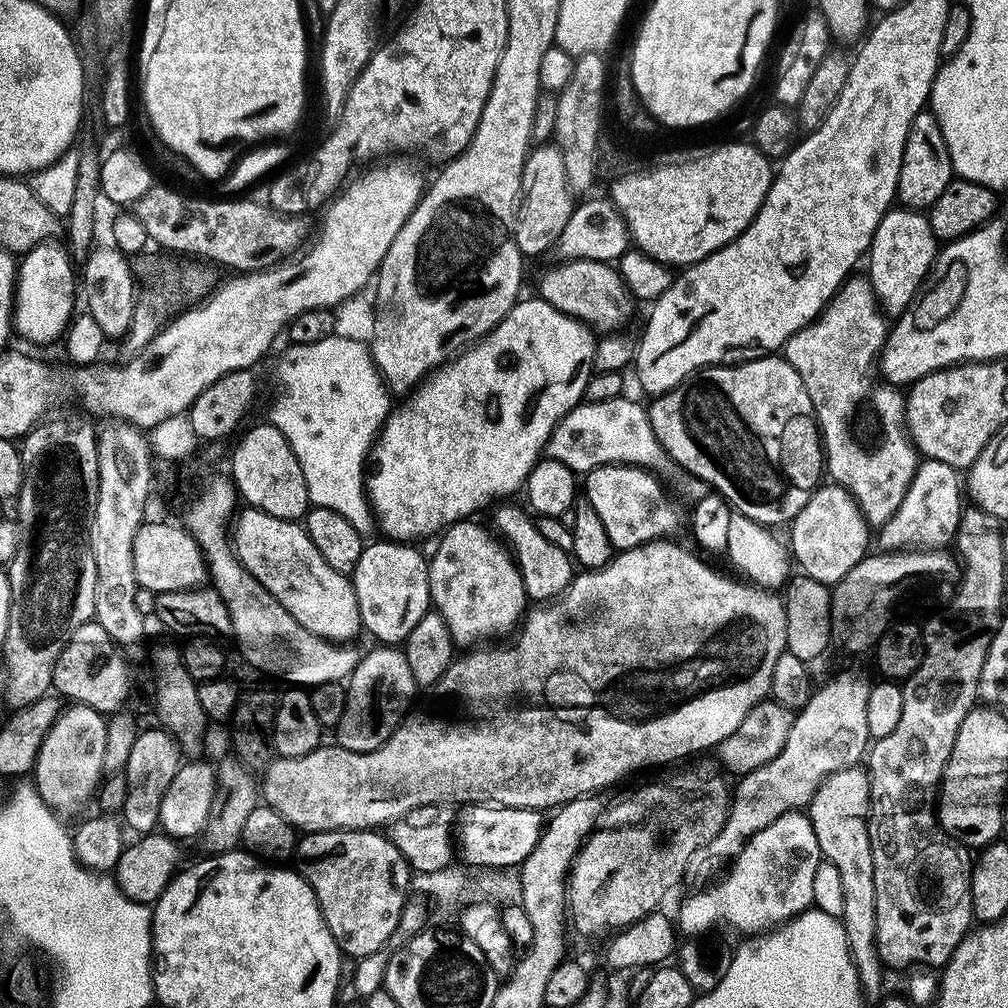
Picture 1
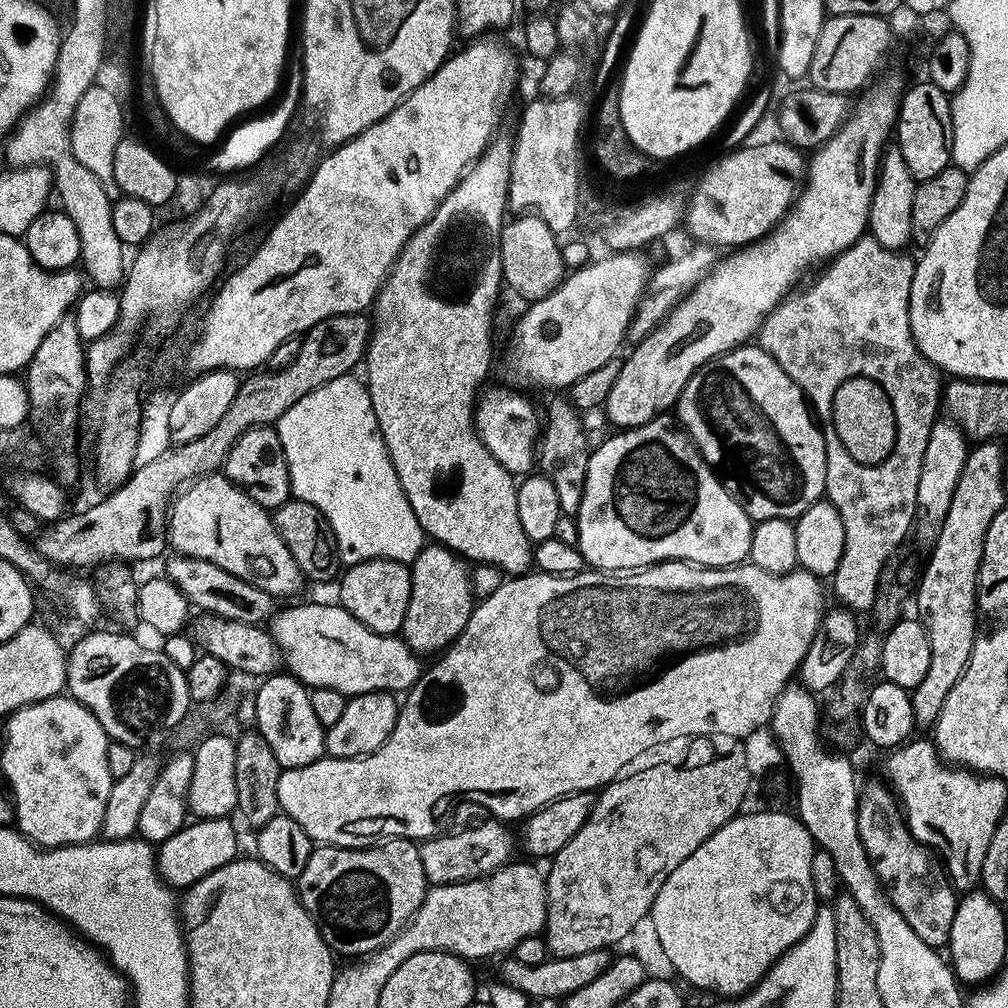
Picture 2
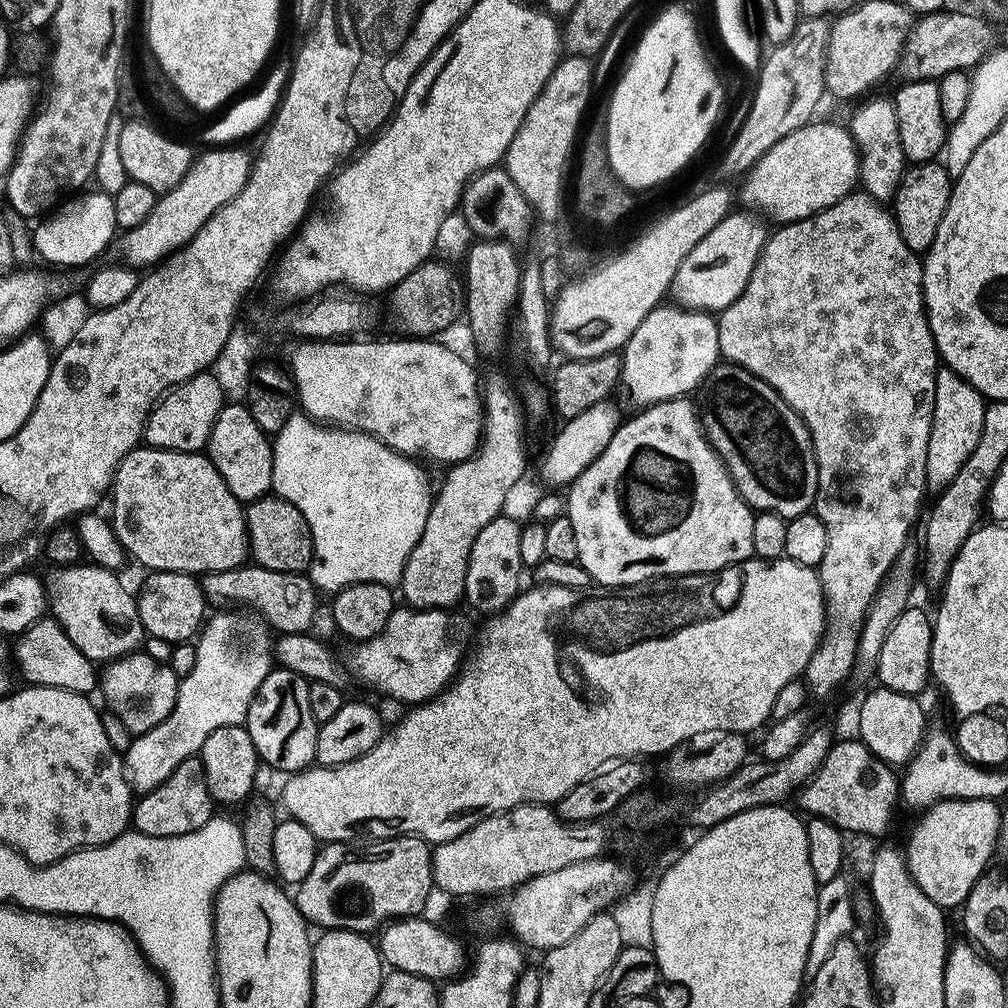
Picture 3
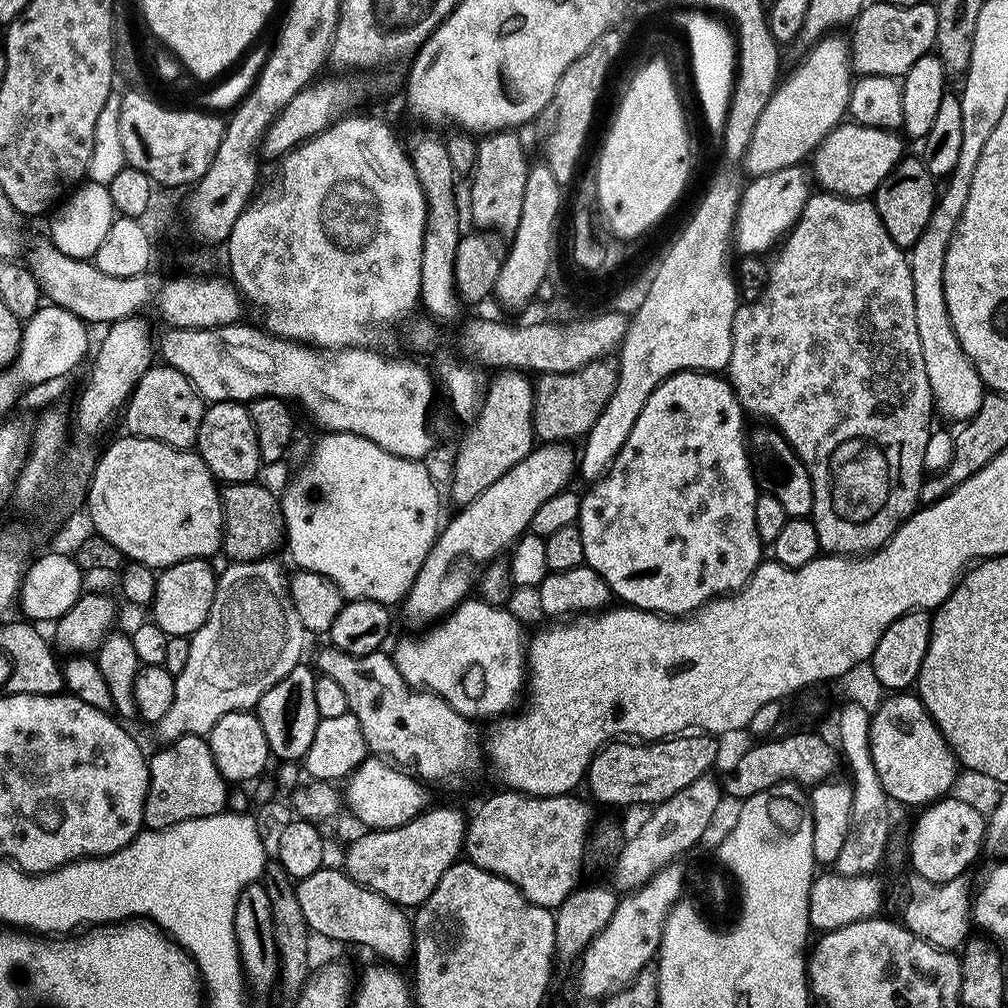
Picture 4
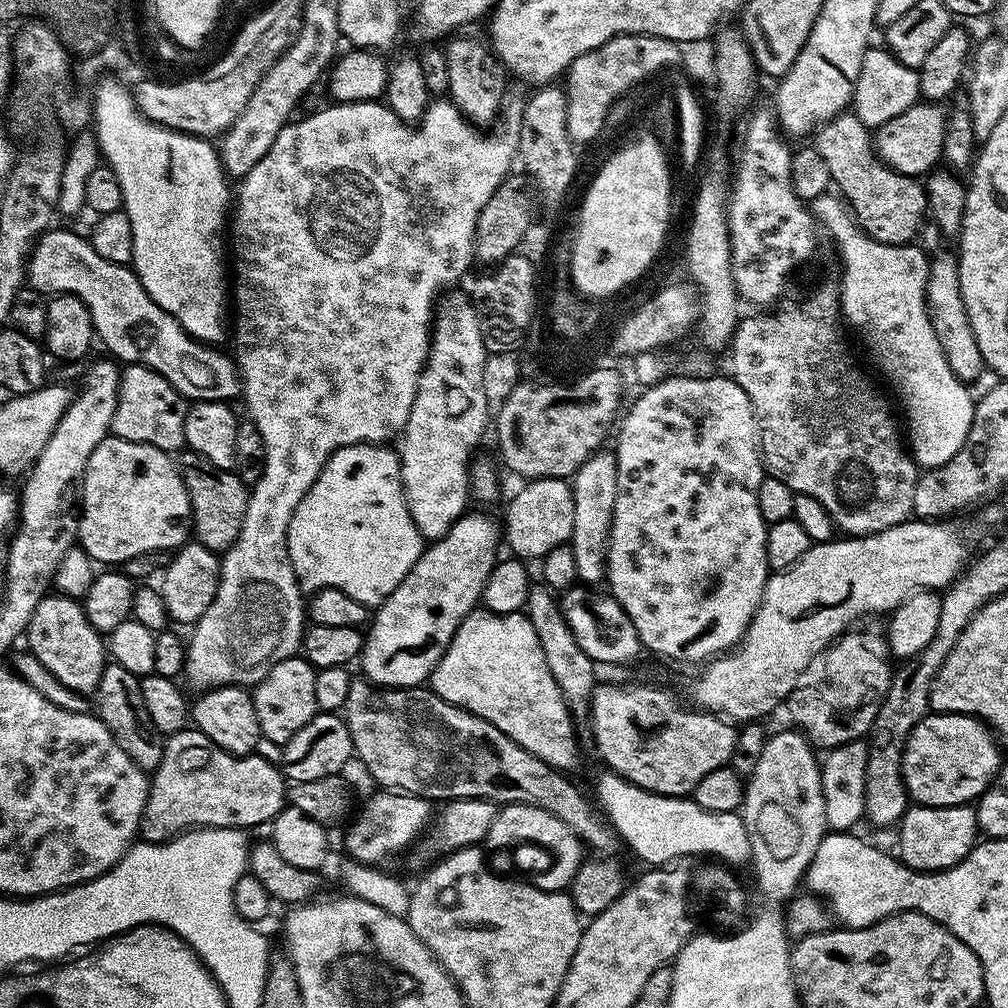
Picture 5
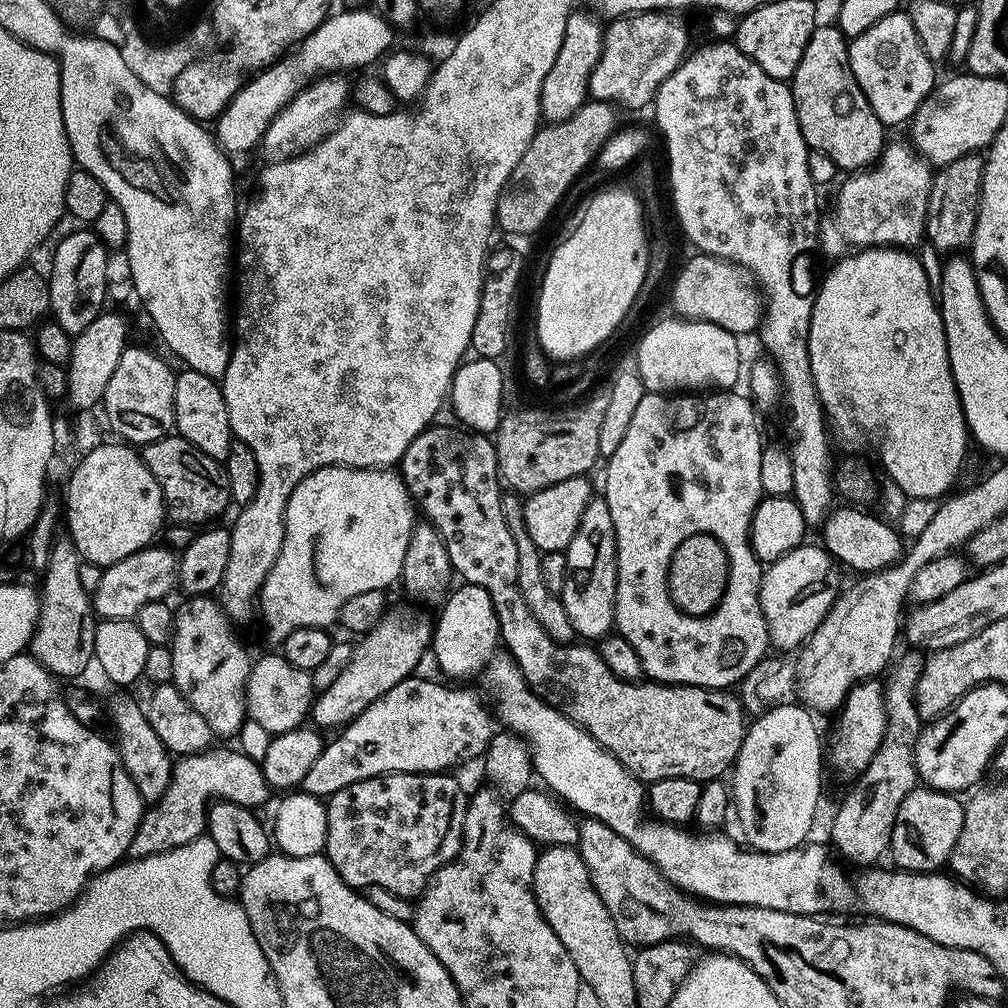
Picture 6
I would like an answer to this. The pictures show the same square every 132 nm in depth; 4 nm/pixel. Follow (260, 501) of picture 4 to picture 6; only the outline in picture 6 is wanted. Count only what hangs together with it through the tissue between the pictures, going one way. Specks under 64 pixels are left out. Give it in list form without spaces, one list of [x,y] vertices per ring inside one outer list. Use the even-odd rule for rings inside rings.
[[[169,434],[143,445],[142,455],[164,495],[167,519],[176,526],[211,525],[230,507],[229,477],[220,473],[221,461],[202,454],[184,436]]]

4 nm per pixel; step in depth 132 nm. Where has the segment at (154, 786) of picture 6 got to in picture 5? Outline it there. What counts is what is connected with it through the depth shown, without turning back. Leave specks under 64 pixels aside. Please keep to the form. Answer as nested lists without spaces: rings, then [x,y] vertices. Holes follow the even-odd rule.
[[[108,662],[102,670],[101,681],[94,693],[94,712],[110,730],[114,742],[118,742],[122,750],[126,750],[134,766],[141,768],[145,774],[151,774],[162,762],[165,737],[156,729],[154,722],[150,722],[146,702],[142,699],[140,681],[139,675],[131,673],[124,666]]]

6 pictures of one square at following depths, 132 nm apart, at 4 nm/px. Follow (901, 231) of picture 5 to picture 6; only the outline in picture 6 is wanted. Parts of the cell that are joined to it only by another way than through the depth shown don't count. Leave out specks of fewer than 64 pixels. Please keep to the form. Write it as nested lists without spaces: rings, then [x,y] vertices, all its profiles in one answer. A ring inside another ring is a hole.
[[[821,23],[810,34],[810,42],[806,42],[798,70],[794,70],[790,81],[802,138],[811,151],[829,156],[844,174],[873,167],[884,153],[886,143],[886,126],[874,114],[874,106],[862,94],[848,65],[849,43],[849,37],[839,27]]]

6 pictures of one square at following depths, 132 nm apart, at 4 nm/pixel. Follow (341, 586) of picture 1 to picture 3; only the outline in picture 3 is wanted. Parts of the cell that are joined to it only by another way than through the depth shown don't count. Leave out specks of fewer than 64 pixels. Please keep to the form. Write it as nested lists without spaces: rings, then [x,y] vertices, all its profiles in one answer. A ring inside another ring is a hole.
[[[138,446],[118,466],[112,479],[110,519],[125,553],[145,564],[153,572],[186,572],[203,574],[241,567],[249,559],[248,528],[244,524],[245,509],[230,494],[222,474],[207,455],[174,448]]]

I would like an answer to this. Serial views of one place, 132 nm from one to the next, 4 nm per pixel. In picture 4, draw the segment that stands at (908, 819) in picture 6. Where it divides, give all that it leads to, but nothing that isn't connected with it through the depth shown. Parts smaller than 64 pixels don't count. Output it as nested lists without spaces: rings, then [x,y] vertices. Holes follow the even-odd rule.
[[[941,798],[925,807],[912,828],[908,852],[912,855],[911,871],[932,883],[946,884],[965,875],[984,847],[986,816],[964,800]]]

